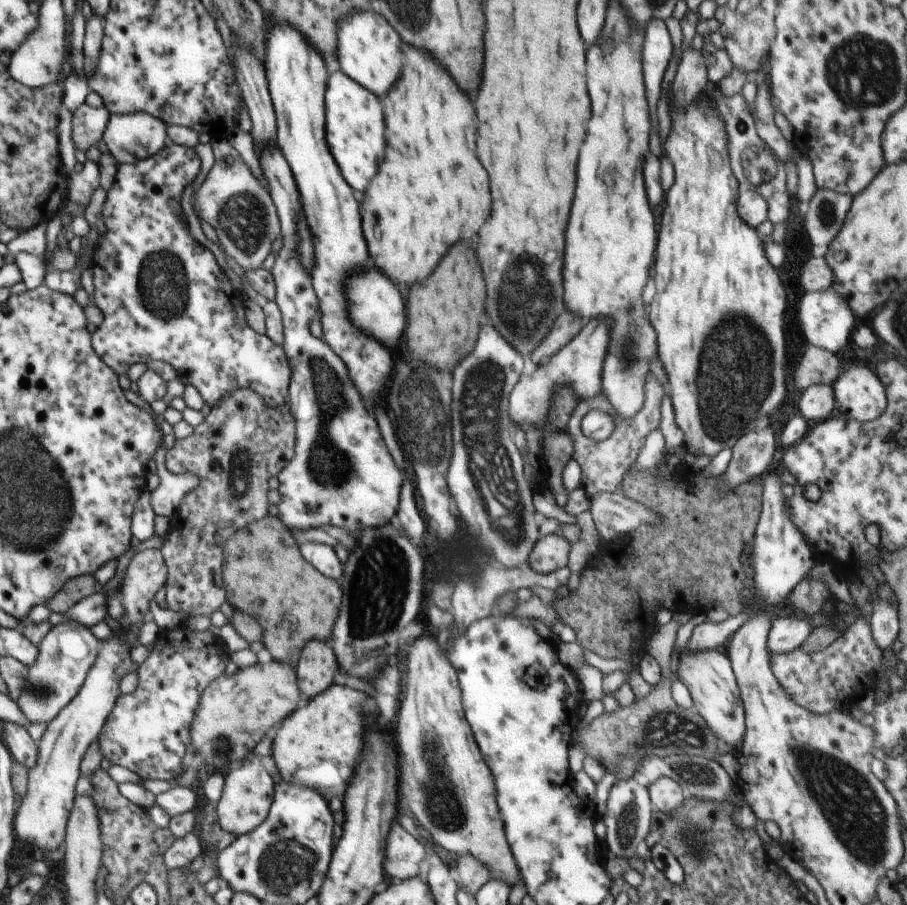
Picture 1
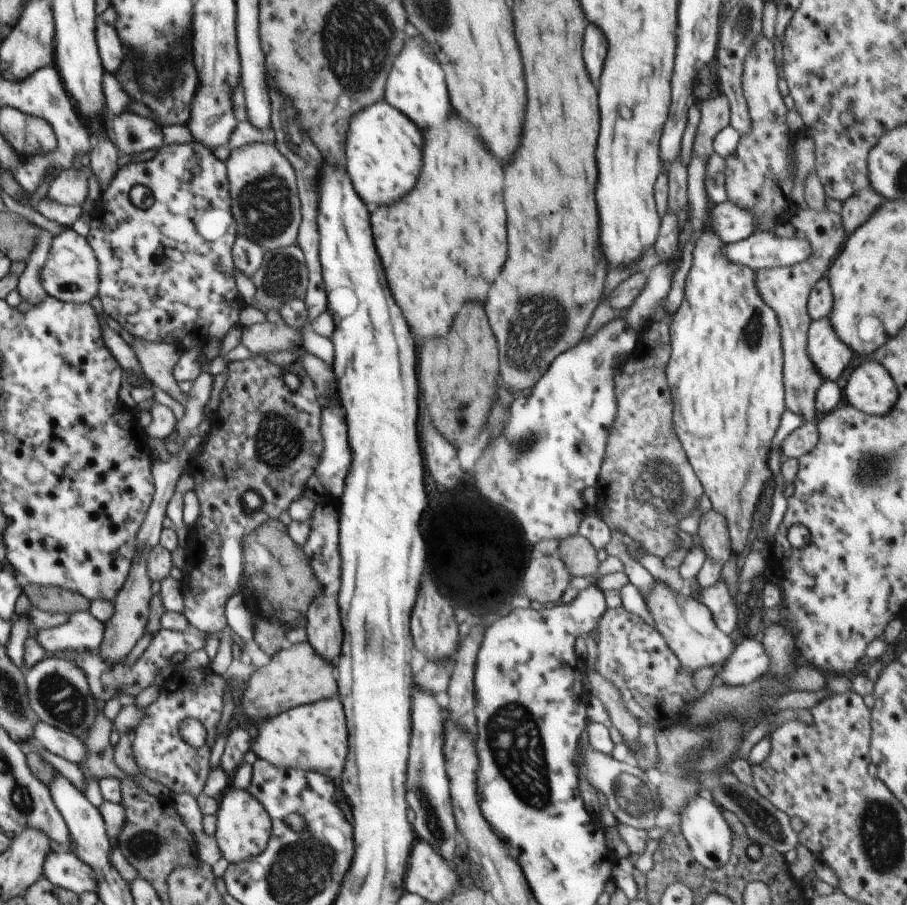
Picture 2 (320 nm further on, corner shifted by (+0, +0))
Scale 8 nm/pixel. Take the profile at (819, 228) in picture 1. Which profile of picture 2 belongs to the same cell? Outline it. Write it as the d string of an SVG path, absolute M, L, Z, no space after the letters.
M870 188L842 201L840 216L842 216L844 232L850 235L858 229L858 226L862 226L870 218L870 214L876 212L876 208L880 206L882 200L883 197Z

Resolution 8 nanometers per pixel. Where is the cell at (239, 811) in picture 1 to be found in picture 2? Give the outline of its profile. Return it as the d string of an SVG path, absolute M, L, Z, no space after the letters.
M230 786L219 801L216 818L216 843L222 852L221 857L229 864L238 864L242 860L248 860L266 848L271 836L271 819L264 806L247 789L240 790Z

